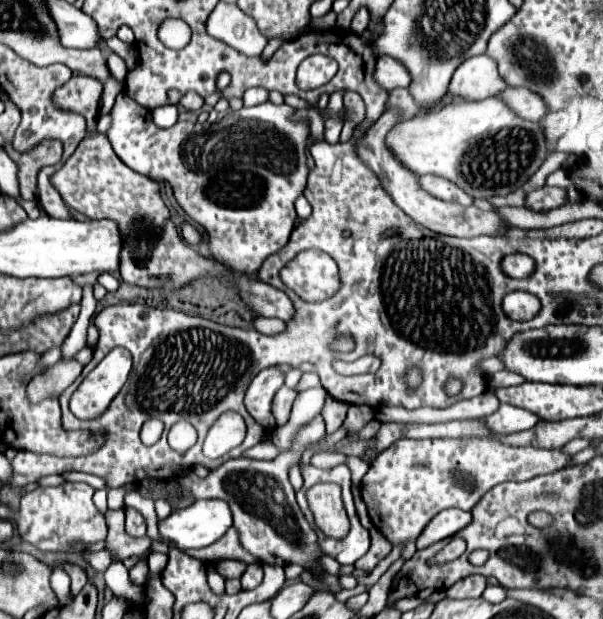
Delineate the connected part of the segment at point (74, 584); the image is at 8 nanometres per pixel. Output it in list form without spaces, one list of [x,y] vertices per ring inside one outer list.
[[[65,562],[62,567],[71,578],[71,598],[75,598],[75,596],[81,592],[81,588],[87,584],[87,574],[83,567],[76,564]]]

